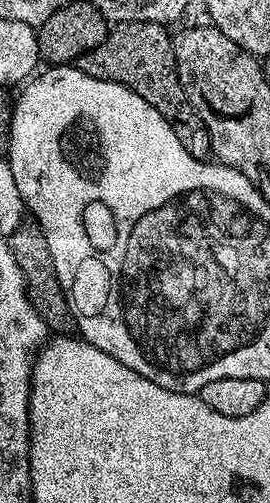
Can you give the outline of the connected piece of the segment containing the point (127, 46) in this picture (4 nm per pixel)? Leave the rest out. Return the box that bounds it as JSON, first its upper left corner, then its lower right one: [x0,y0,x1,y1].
[74,21,212,159]

